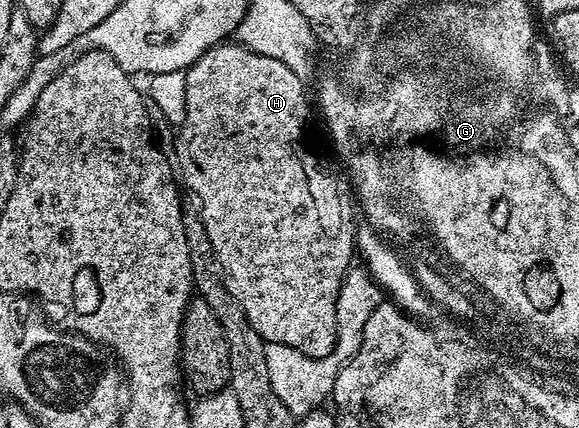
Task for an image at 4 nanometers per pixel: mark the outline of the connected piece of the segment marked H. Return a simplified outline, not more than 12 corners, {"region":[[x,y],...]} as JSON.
{"region":[[221,42],[178,176],[268,344],[336,345],[357,225],[305,81]]}

